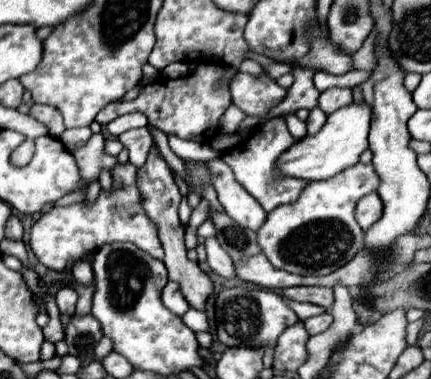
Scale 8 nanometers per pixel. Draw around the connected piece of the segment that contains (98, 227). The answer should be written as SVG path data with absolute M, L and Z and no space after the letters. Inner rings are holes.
M117 164L113 170L113 190L109 194L101 192L97 202L91 206L73 204L73 206L55 206L45 212L31 230L31 250L39 258L39 262L55 272L67 270L67 260L79 260L85 254L101 248L107 240L127 240L137 248L147 252L149 256L163 260L163 248L159 244L155 224L147 220L139 204L139 192L135 188L135 166L133 164ZM123 184L123 188L119 188Z

